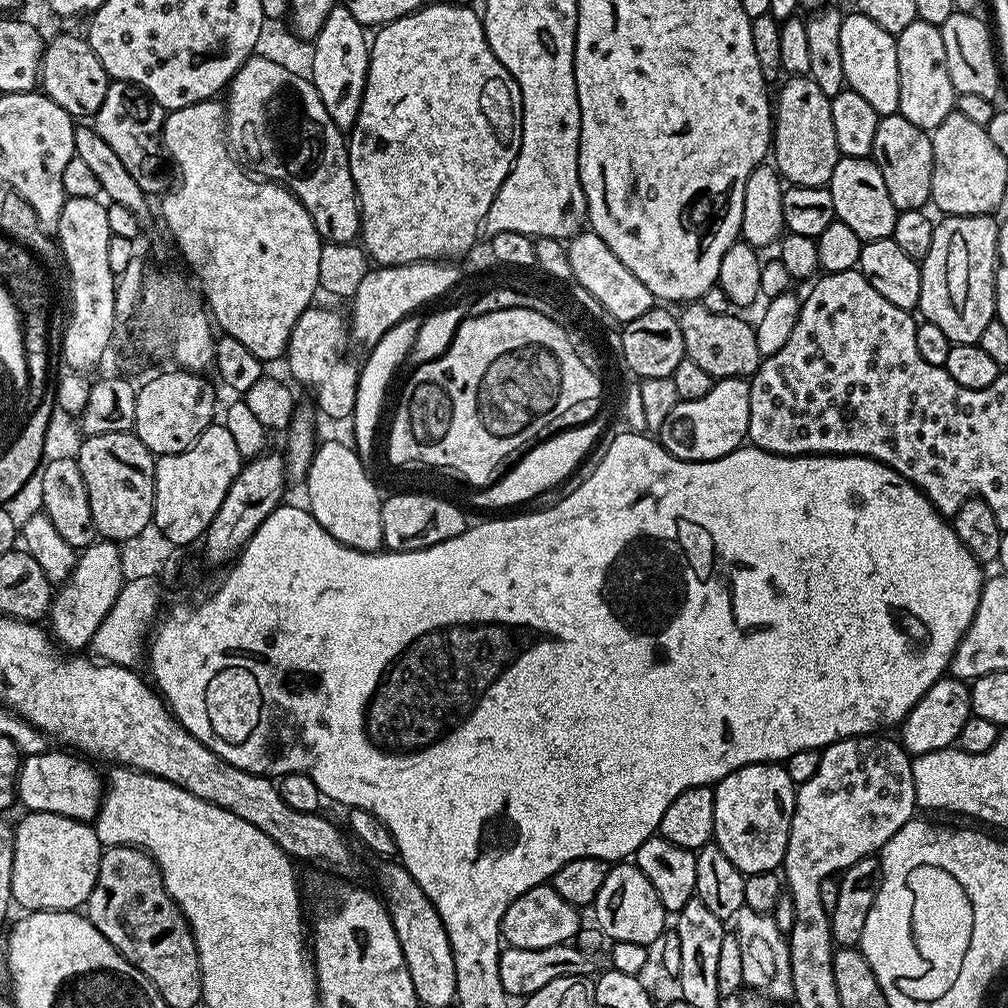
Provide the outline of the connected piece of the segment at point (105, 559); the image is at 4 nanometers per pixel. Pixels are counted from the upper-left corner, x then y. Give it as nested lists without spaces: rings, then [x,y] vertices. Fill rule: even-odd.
[[[101,539],[83,549],[76,557],[74,570],[53,595],[48,615],[53,639],[70,652],[80,652],[89,647],[94,632],[109,614],[124,583],[120,548],[113,541]]]

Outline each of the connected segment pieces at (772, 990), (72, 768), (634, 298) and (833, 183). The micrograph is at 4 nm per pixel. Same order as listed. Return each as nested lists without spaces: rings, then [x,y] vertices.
[[[739,908],[734,917],[734,935],[742,950],[742,978],[753,993],[769,1001],[792,1000],[792,967],[788,937],[775,926],[775,918],[767,912],[755,912],[749,908]]]
[[[68,750],[60,751],[64,752],[33,752],[21,759],[20,773],[16,775],[16,799],[21,805],[25,804],[28,812],[49,812],[85,822],[95,821],[106,791],[105,781],[88,765],[91,763],[87,759]]]
[[[591,230],[578,232],[567,241],[566,250],[575,283],[584,286],[622,324],[641,317],[655,307],[656,299],[650,294],[650,290],[618,261],[618,256],[610,250],[602,238],[598,238],[596,232]]]
[[[841,156],[826,187],[834,198],[836,219],[846,222],[846,226],[858,234],[860,241],[887,240],[891,237],[898,213],[894,202],[890,202],[882,170],[878,170],[875,160],[862,156]]]

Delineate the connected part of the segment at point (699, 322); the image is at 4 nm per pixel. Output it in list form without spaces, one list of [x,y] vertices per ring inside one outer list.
[[[692,302],[678,319],[682,330],[684,355],[693,360],[697,366],[702,366],[706,374],[716,380],[729,380],[735,376],[751,378],[760,369],[761,354],[758,350],[756,329],[751,323],[747,324],[740,316],[732,316],[731,311],[714,314],[714,310],[706,310],[703,302]]]

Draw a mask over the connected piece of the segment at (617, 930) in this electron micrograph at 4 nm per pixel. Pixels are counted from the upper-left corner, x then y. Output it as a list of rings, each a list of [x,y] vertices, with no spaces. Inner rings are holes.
[[[616,862],[609,867],[594,901],[596,924],[609,936],[612,942],[638,942],[655,945],[666,931],[666,913],[658,890],[650,886],[650,878],[632,862]]]

